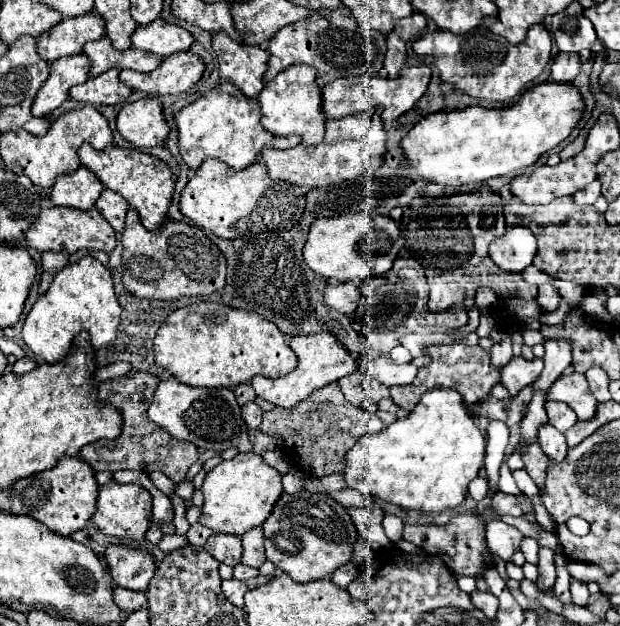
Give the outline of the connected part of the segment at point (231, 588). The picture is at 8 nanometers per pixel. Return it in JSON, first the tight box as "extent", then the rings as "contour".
{"extent":[221,575,271,607],"contour":[[[257,575],[255,579],[247,579],[247,581],[237,581],[237,579],[227,579],[221,583],[221,589],[223,589],[223,595],[237,607],[243,607],[243,595],[249,591],[249,589],[255,589],[259,585],[265,585],[271,577],[263,577],[263,575]]]}

